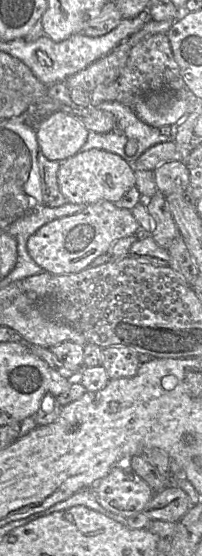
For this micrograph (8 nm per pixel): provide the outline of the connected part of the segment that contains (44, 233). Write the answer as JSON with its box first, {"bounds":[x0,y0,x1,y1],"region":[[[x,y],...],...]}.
{"bounds":[26,201,139,275],"region":[[[98,201],[87,205],[76,214],[55,219],[41,226],[28,238],[26,246],[29,255],[44,271],[61,275],[77,273],[89,267],[92,261],[104,254],[116,240],[134,235],[139,228],[138,222],[129,209],[118,208],[109,201]]]}

